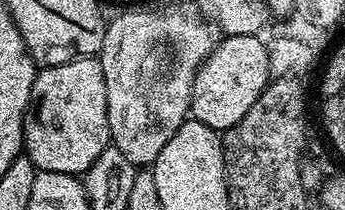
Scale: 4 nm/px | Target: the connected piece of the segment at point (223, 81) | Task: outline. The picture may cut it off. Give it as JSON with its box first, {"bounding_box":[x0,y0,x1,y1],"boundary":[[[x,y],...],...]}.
{"bounding_box":[192,35,270,133],"boundary":[[[261,35],[222,38],[197,71],[193,82],[192,118],[207,125],[212,131],[223,133],[247,117],[247,109],[259,101],[270,79],[267,43]]]}

